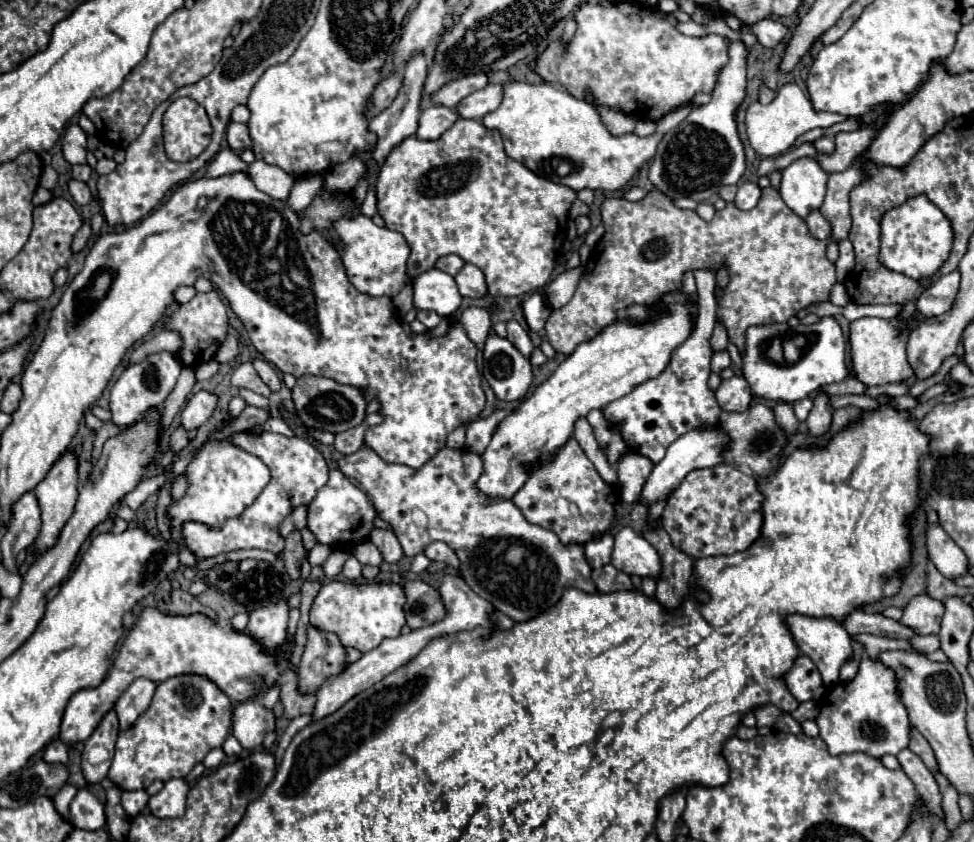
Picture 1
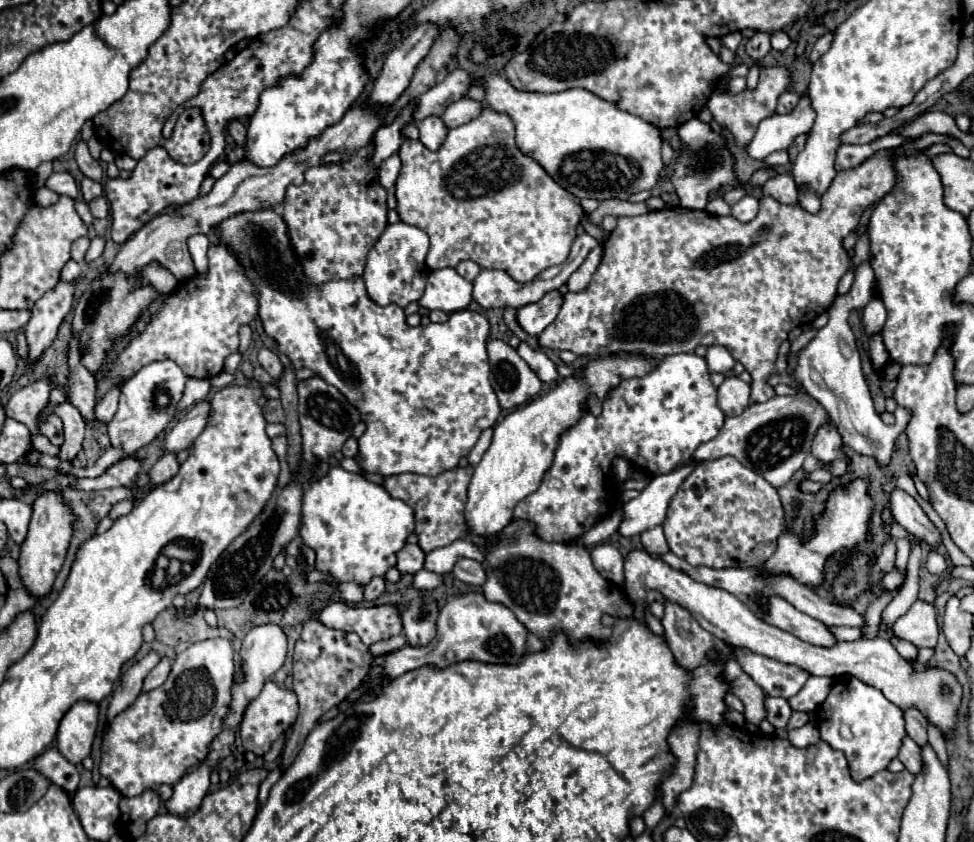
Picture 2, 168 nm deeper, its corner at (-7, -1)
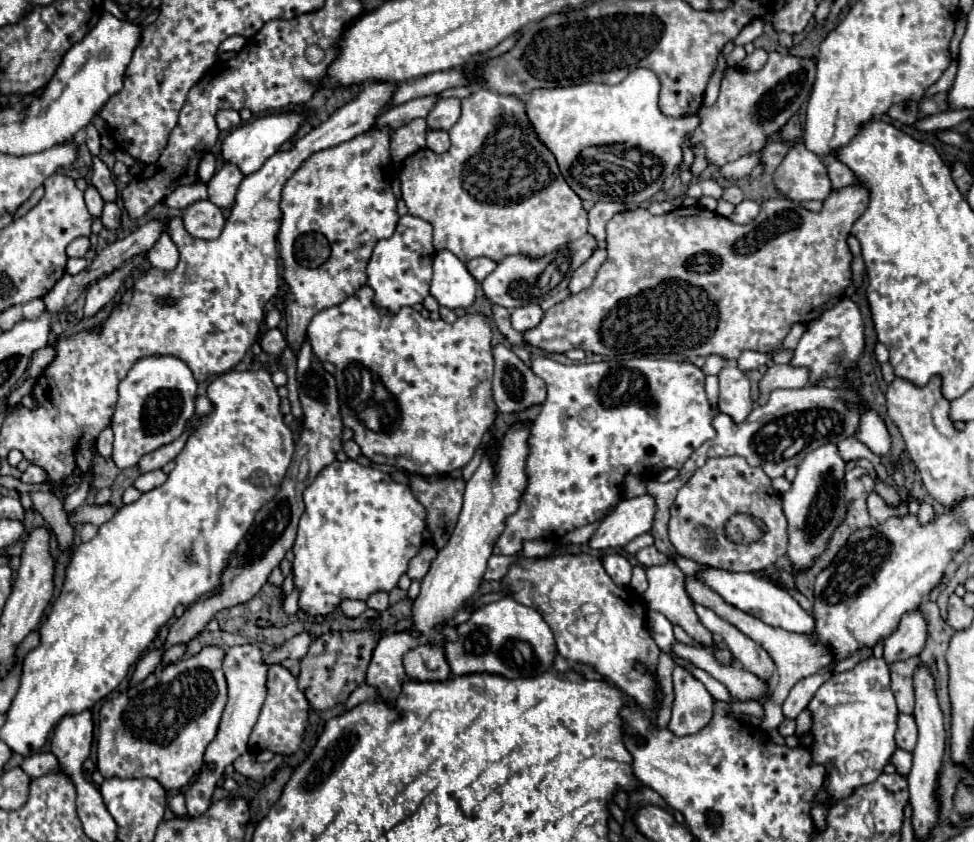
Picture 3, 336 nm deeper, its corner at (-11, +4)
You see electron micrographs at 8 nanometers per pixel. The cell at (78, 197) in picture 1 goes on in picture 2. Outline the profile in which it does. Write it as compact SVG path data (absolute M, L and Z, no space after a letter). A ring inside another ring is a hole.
M96 197L96 199L92 199L90 203L88 203L88 207L90 207L90 211L92 211L92 215L94 217L108 217L108 203L106 203L106 199L104 197Z

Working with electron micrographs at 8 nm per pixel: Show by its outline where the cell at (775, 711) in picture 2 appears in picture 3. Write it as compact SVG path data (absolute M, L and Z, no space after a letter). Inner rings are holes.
M680 642L674 644L674 652L678 656L690 660L698 668L706 670L718 682L722 682L728 688L728 692L732 694L732 698L764 702L764 698L768 694L768 686L758 676L754 676L752 672L744 670L740 664L738 666L724 664L710 650L686 646L686 644L680 644Z

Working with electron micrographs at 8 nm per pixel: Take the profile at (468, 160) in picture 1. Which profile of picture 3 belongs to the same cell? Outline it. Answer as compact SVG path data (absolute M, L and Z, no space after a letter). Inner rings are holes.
M480 88L480 90L472 92L468 98L462 98L462 116L448 130L448 134L450 134L450 140L452 140L452 148L446 154L436 154L427 148L421 149L408 156L402 162L402 166L399 166L400 172L398 172L402 190L401 198L406 202L408 212L412 216L424 218L426 222L432 224L432 228L434 228L434 248L436 250L452 250L452 254L456 254L462 262L470 262L470 260L480 258L480 256L486 256L486 258L492 258L492 260L500 262L506 256L518 254L518 252L524 252L528 256L540 258L540 256L550 254L552 250L560 248L564 242L572 242L576 238L582 238L588 232L588 218L586 218L586 210L582 208L582 200L576 198L576 192L566 184L564 176L558 170L554 154L540 142L538 134L534 132L534 128L532 128L532 124L530 124L530 120L526 116L526 104L520 98L516 98L516 96L502 96L502 94L496 94L496 92L488 90L488 88ZM478 152L480 152L480 160L470 160Z

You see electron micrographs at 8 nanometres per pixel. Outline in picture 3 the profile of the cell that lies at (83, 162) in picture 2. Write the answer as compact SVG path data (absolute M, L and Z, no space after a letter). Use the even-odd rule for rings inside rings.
M94 156L94 174L92 174L92 186L100 192L104 202L116 202L118 200L118 188L114 174L108 170L108 166Z

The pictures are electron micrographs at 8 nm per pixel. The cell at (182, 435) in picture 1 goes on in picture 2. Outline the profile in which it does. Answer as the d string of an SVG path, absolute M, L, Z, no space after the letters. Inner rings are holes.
M164 453L158 463L150 469L150 479L152 479L152 487L162 485L164 481L172 479L172 475L176 475L176 471L180 469L178 463L178 455L176 453Z

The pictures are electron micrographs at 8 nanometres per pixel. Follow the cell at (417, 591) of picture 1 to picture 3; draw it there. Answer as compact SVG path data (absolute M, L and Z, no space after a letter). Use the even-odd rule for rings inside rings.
M418 646L404 656L404 668L410 680L416 682L444 682L452 676L444 648Z

